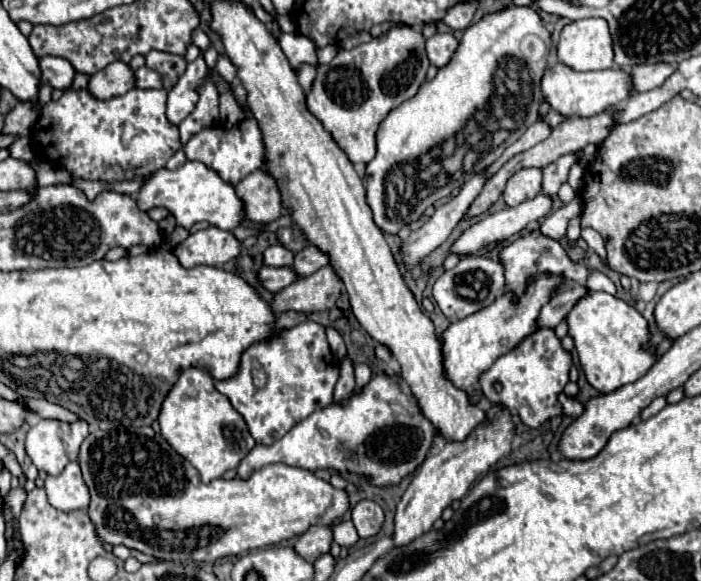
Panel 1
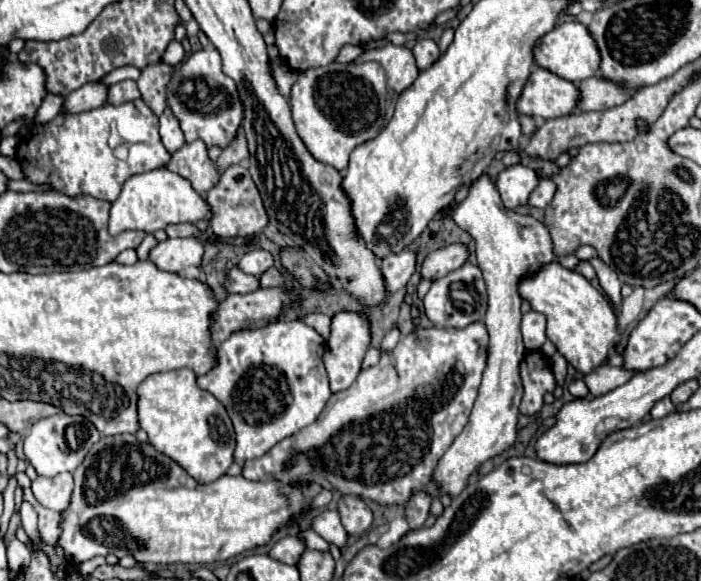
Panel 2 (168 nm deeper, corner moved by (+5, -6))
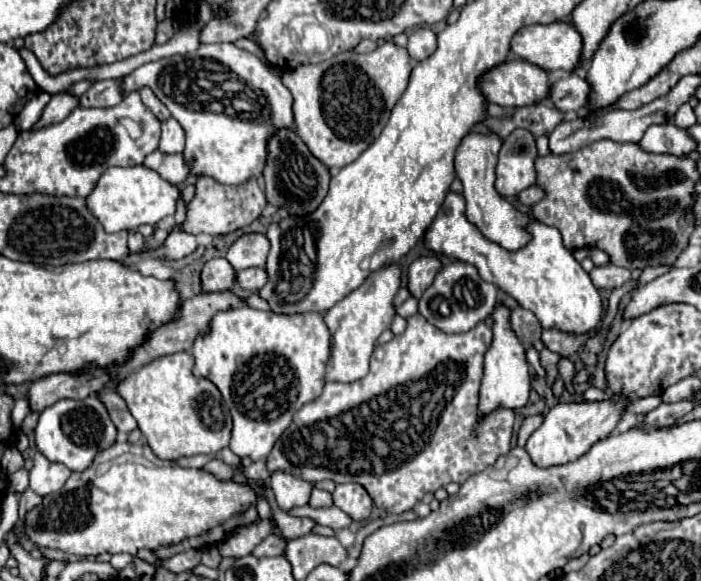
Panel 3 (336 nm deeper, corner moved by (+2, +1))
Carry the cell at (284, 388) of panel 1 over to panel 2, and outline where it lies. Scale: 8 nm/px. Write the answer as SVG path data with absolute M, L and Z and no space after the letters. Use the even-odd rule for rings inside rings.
M272 321L266 327L240 329L234 331L226 341L222 341L214 349L216 365L208 373L200 375L196 383L202 389L210 391L226 407L232 419L236 433L234 461L244 463L248 459L262 457L278 441L290 437L292 433L316 421L316 417L320 415L320 411L324 409L326 401L332 395L322 363L324 351L326 339L316 329L312 329L302 321Z

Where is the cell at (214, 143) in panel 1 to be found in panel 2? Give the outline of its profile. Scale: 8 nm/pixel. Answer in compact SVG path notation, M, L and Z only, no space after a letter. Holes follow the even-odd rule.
M200 139L180 147L166 163L166 169L188 179L192 183L192 189L200 195L206 195L218 183L220 177L214 163L208 157L206 145Z

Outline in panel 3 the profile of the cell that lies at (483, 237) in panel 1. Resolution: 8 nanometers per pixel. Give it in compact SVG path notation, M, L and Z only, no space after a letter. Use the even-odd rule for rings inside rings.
M421 256L409 266L409 292L413 296L421 296L437 276L437 272L443 268L441 260L437 256Z

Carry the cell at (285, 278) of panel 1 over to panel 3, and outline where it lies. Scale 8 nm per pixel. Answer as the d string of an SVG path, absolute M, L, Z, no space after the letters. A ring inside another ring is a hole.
M213 258L205 264L201 272L201 282L203 290L207 292L231 290L237 284L237 272L227 258Z

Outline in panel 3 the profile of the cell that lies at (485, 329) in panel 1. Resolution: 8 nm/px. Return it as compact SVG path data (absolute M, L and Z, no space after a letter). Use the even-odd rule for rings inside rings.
M421 314L409 316L407 318L407 330L399 336L393 336L391 342L387 344L377 344L371 356L371 370L365 378L357 380L357 382L349 382L349 384L335 384L335 382L327 382L323 388L323 394L311 402L305 404L295 416L291 426L281 434L281 438L275 442L271 454L267 456L267 470L273 474L277 470L293 474L301 480L307 482L317 482L317 480L333 480L335 484L345 484L345 482L357 482L361 484L369 496L373 498L375 506L379 506L381 510L393 512L393 514L401 514L411 510L419 500L423 500L425 494L435 492L439 488L445 488L449 482L457 482L463 484L469 476L483 472L487 466L495 464L499 456L509 452L509 440L511 440L511 428L513 428L513 412L497 412L495 416L487 416L487 420L483 424L477 424L477 394L479 394L479 380L483 376L483 352L487 352L487 344L491 344L491 328L487 322L479 322L475 328L461 332L461 334L447 334L439 328L435 328L433 324L429 324Z

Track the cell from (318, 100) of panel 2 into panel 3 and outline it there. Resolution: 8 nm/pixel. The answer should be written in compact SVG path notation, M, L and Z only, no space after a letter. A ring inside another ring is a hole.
M393 42L369 54L337 54L319 64L299 66L283 74L283 84L293 94L295 130L311 154L327 168L343 168L355 160L383 130L393 106L407 88L411 56Z

